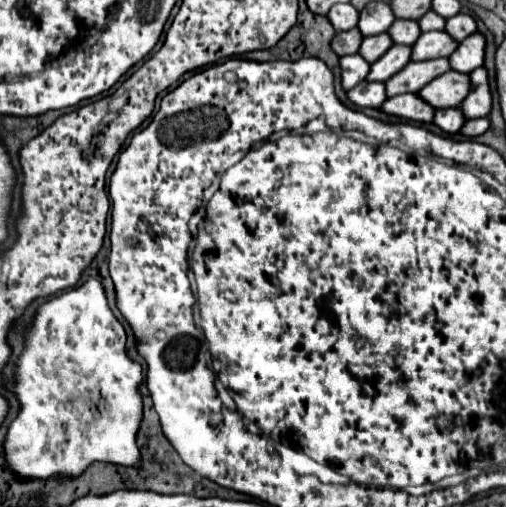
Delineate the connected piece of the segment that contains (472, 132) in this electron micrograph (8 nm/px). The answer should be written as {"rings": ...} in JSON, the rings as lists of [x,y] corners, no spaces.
{"rings":[[[478,118],[478,120],[466,120],[466,124],[460,128],[460,134],[466,138],[476,138],[480,134],[484,134],[490,126],[488,118]]]}

